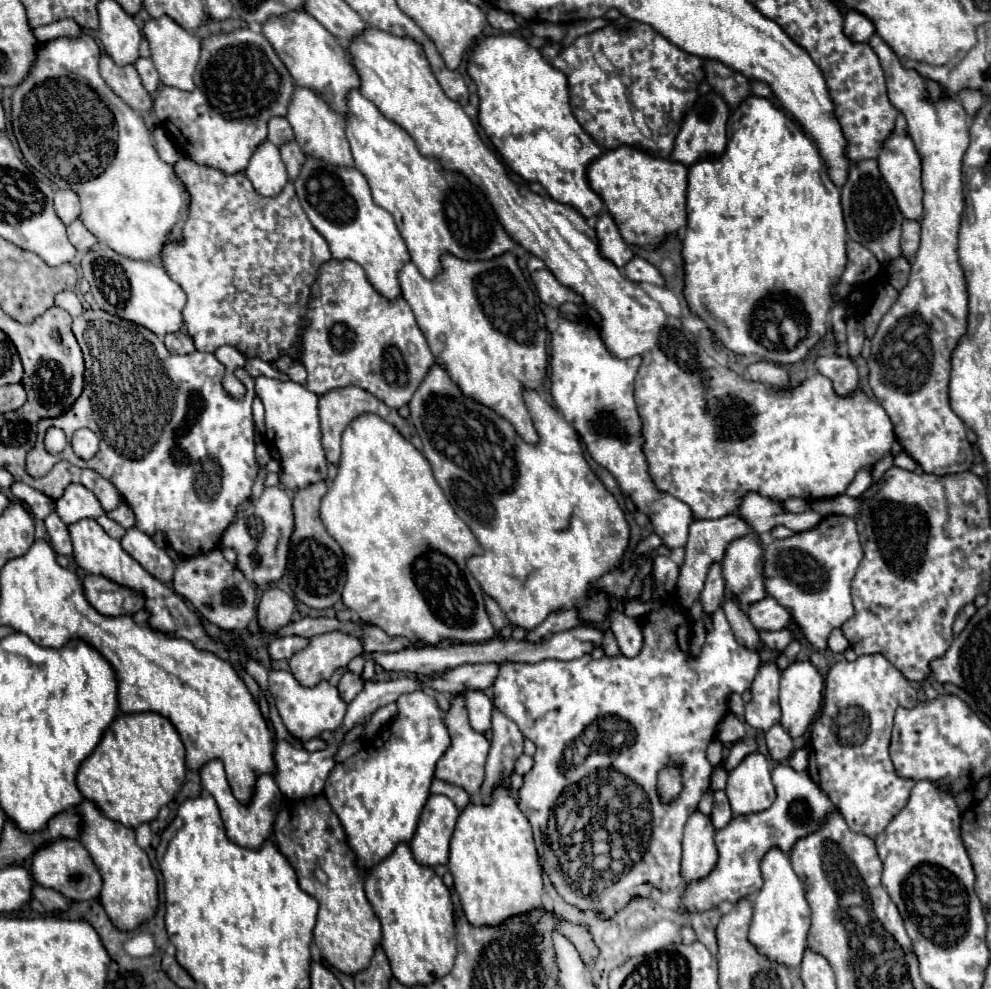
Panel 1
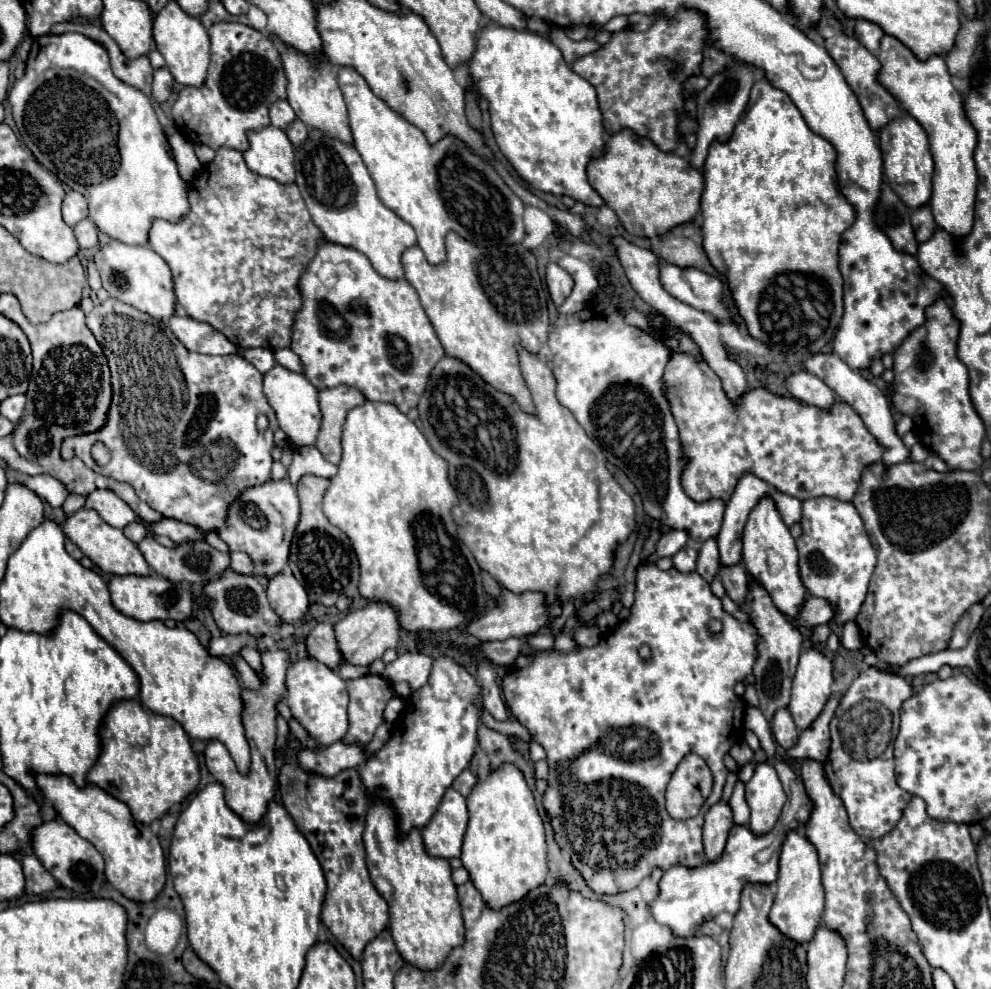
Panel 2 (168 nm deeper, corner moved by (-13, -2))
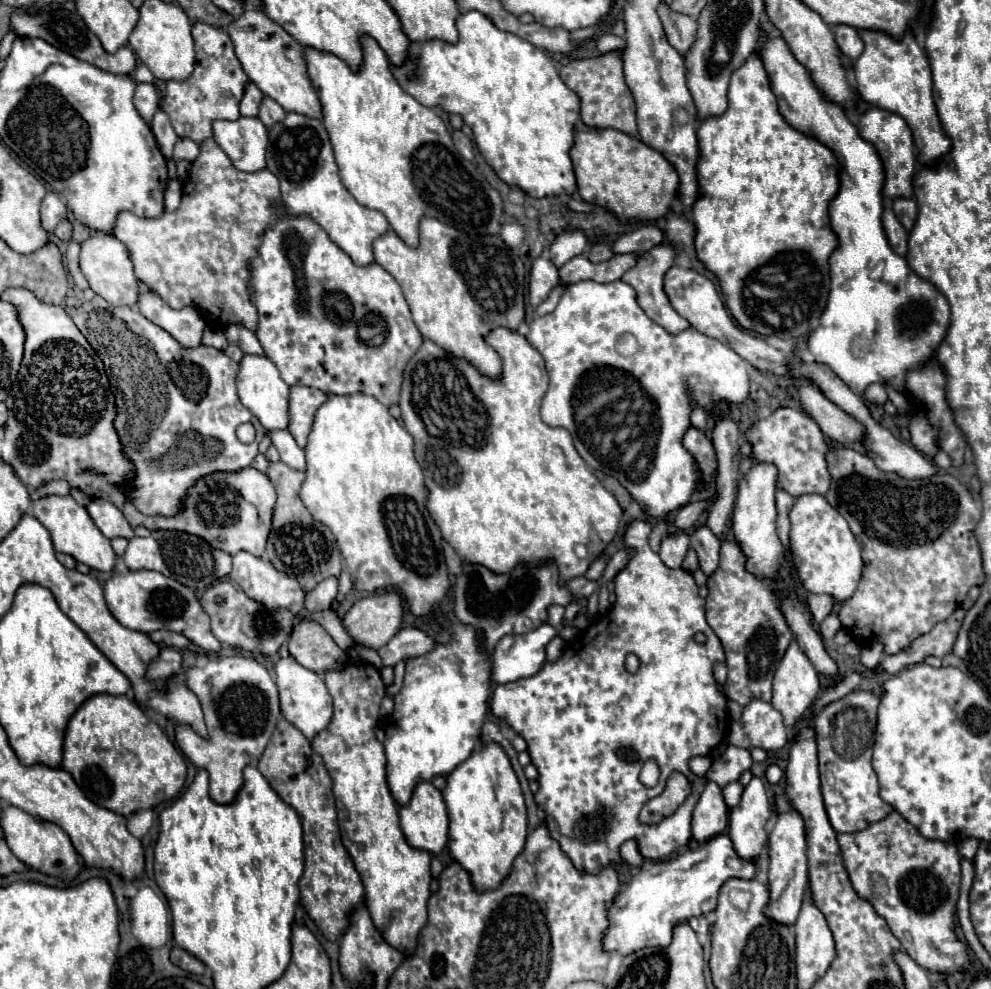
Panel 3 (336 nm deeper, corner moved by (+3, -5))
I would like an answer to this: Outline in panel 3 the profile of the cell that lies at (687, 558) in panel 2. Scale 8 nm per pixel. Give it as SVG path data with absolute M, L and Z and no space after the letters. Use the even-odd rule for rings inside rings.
M674 531L670 535L666 535L660 543L660 557L662 561L672 567L672 569L678 569L684 561L684 555L690 547L690 537L686 531Z

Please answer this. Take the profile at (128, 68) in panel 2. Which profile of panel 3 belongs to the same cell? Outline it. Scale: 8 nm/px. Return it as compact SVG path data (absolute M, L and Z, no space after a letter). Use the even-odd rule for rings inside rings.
M72 1L66 3L50 3L38 9L26 9L22 13L12 13L10 17L10 29L20 35L20 37L38 37L44 39L46 43L54 45L56 49L62 49L66 53L70 53L76 59L88 61L104 71L110 73L120 73L120 75L132 75L136 69L136 57L132 53L130 47L120 47L116 53L106 53L104 47L100 45L98 37L86 27L86 23L82 21L82 17L72 9Z

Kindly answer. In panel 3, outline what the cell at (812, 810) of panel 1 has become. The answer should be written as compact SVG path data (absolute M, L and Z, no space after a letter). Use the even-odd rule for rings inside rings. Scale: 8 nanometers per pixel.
M726 833L708 839L696 849L680 851L676 859L654 861L650 867L640 869L616 893L608 909L602 949L630 955L644 947L664 947L672 941L672 925L676 925L676 921L688 921L688 917L696 917L696 913L710 913L716 909L716 897L724 881L730 877L752 879L754 875L756 863L740 859Z

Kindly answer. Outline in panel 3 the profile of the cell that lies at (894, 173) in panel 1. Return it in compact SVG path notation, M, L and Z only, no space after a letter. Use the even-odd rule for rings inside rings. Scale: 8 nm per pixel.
M870 107L868 111L862 113L860 123L858 123L858 133L864 141L872 143L874 149L878 151L884 173L886 173L886 183L884 183L884 197L912 197L912 179L916 173L916 155L914 155L914 139L912 131L906 125L906 121L890 111Z

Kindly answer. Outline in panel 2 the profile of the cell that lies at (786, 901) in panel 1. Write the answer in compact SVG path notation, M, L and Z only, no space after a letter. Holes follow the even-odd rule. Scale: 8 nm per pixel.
M790 832L782 844L780 852L780 870L776 882L774 904L770 910L770 922L796 944L808 944L814 938L814 932L822 924L824 914L824 888L820 882L820 862L814 846L800 834Z

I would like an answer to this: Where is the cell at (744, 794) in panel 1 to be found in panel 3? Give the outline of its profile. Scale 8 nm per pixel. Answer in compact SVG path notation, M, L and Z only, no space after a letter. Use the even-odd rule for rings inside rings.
M754 777L744 789L740 803L730 811L728 837L736 853L746 861L758 861L768 847L766 823L774 815L764 783Z

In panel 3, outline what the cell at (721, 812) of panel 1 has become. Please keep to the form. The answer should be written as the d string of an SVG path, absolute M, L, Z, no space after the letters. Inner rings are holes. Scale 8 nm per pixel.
M732 781L724 787L724 799L726 799L726 805L728 807L736 807L738 801L740 801L740 795L742 795L744 787L738 783L738 781Z

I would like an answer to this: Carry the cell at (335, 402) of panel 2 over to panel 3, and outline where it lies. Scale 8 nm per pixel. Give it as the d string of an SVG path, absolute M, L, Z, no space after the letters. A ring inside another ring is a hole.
M290 387L290 399L288 399L288 431L296 439L300 447L306 445L308 429L312 427L312 417L316 409L328 399L326 393L314 387Z

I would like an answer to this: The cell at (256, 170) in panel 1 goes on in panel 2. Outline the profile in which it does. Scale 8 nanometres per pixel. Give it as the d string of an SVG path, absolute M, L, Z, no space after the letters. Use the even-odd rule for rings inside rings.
M266 126L260 132L250 132L248 140L250 148L244 152L244 160L252 172L280 184L294 184L294 148L284 130Z

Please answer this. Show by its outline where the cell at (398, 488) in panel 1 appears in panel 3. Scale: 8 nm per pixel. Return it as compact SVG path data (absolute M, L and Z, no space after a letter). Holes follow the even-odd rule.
M328 395L314 415L304 451L306 479L298 495L312 517L332 529L354 587L368 593L398 587L414 615L430 613L446 597L450 581L442 553L442 535L424 505L424 475L414 457L412 435L398 425L386 405L370 395Z

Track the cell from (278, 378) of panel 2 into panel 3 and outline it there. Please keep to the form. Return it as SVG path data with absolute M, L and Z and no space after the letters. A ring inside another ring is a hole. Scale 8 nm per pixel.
M244 355L240 361L240 369L236 375L238 397L242 405L246 405L258 421L268 429L286 429L288 427L288 391L290 387L282 381L276 365L266 355Z

